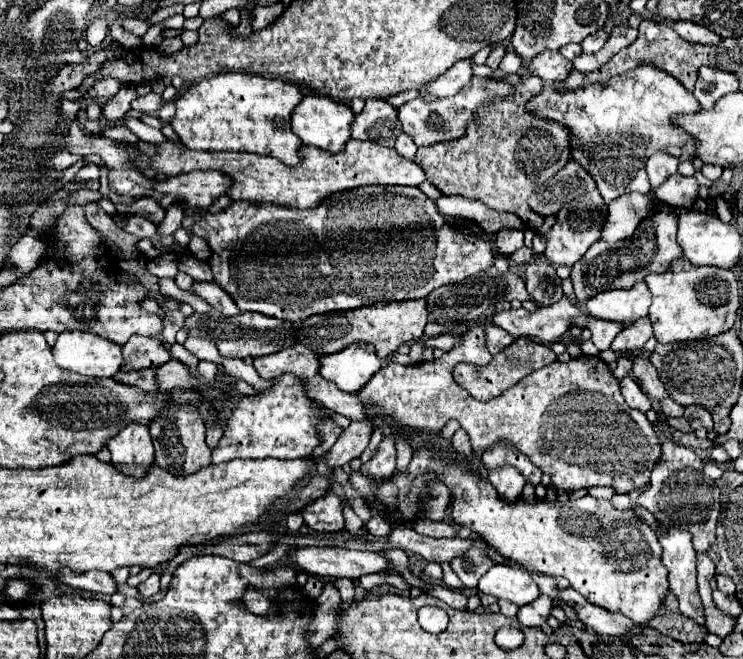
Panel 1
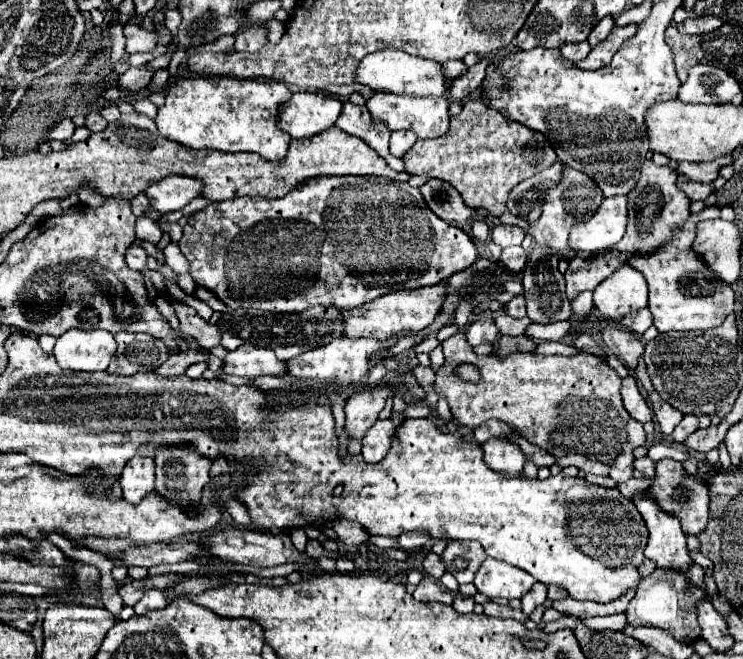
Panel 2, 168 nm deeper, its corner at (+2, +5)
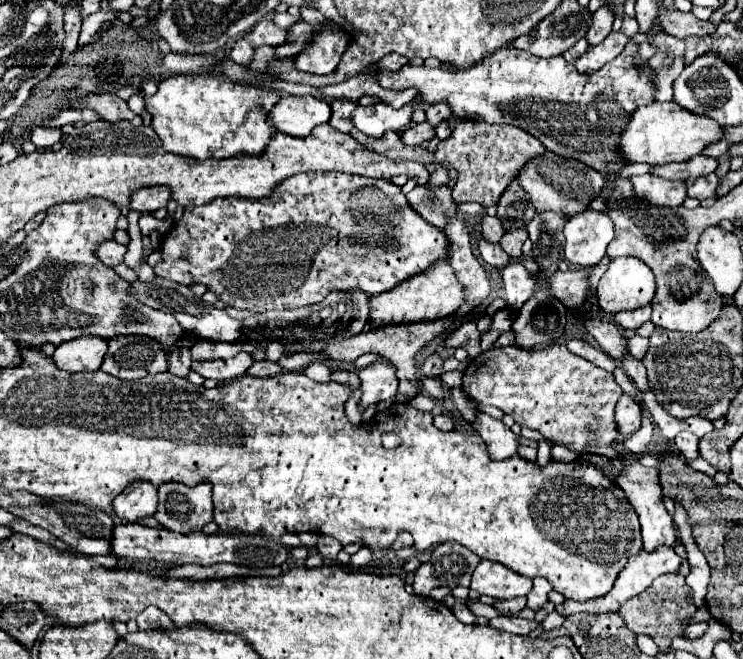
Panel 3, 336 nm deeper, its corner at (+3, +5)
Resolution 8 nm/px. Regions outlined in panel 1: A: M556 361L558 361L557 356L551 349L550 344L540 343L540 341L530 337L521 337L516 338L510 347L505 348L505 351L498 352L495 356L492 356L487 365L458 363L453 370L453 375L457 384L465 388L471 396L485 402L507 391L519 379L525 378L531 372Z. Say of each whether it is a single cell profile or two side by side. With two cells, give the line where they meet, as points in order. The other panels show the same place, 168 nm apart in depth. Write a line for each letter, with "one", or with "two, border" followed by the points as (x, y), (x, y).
A: one

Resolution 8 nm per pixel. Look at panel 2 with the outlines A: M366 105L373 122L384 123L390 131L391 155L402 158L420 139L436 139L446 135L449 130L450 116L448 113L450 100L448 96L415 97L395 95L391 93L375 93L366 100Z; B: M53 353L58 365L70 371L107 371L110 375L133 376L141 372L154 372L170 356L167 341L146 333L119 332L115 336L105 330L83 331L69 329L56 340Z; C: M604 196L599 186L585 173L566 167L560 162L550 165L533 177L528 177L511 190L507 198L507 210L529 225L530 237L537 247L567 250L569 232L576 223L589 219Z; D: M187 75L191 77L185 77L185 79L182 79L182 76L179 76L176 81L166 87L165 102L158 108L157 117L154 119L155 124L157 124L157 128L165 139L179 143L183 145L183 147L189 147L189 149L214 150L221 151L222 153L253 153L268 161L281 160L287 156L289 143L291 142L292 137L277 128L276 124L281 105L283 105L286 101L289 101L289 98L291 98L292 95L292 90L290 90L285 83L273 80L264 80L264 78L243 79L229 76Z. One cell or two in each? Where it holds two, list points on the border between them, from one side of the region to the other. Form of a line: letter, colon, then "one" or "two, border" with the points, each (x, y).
A: two, border (390, 132), (393, 130), (409, 129), (417, 137)
B: two, border (114, 336), (116, 349), (106, 369)
C: two, border (564, 166), (558, 181), (544, 194), (540, 215), (533, 221), (528, 222)
D: one

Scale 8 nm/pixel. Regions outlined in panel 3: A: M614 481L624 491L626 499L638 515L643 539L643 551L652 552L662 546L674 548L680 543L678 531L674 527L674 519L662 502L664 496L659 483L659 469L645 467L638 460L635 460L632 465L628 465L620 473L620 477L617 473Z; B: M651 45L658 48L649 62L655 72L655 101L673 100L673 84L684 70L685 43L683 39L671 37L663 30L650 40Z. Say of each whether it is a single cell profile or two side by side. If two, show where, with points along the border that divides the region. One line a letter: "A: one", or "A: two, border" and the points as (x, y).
A: one
B: one

